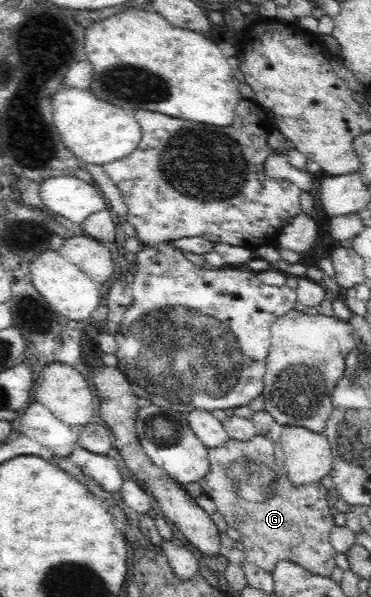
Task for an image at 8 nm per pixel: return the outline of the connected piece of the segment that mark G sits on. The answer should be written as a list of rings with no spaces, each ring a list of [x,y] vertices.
[[[263,435],[245,442],[229,439],[208,455],[211,469],[199,481],[202,492],[211,498],[228,527],[241,533],[244,562],[273,573],[278,563],[286,560],[314,575],[330,577],[338,552],[330,541],[335,523],[322,483],[293,486],[286,477],[280,443]]]

